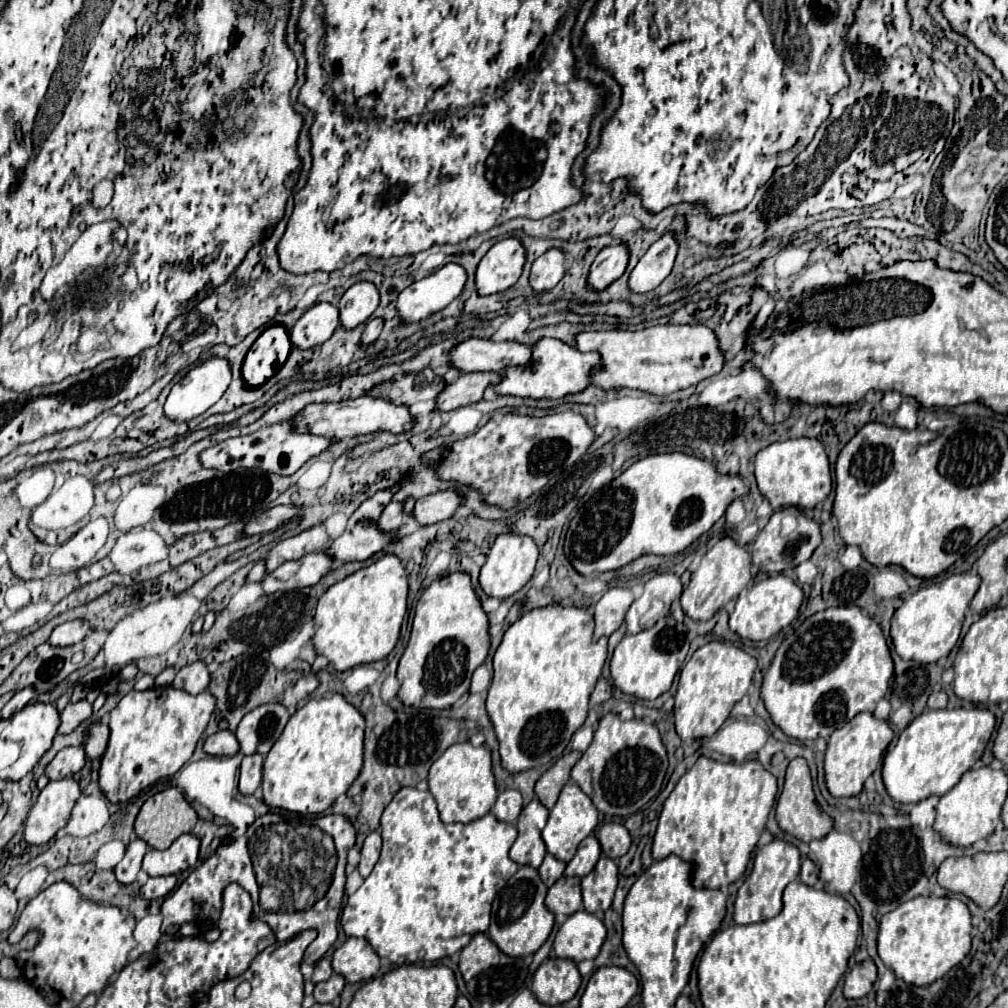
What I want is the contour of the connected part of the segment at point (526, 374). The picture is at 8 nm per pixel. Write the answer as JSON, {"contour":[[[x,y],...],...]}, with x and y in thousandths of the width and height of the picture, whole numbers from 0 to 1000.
{"contour":[[[539,334],[527,344],[529,352],[523,362],[511,362],[511,364],[501,364],[495,368],[497,380],[487,382],[487,386],[493,392],[511,392],[511,394],[527,394],[527,396],[555,396],[564,390],[578,388],[584,378],[584,368],[586,364],[594,362],[594,352],[592,350],[576,350],[570,344]]]}

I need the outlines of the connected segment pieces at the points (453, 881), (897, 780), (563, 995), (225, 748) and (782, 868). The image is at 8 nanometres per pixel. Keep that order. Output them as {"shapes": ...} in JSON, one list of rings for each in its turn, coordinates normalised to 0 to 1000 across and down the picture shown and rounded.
{"shapes":[[[[398,781],[378,809],[378,830],[380,830],[380,842],[378,842],[378,850],[376,850],[372,862],[360,874],[360,878],[350,888],[346,888],[344,898],[340,902],[338,920],[340,920],[344,930],[362,930],[368,936],[368,939],[374,943],[374,947],[384,949],[390,957],[410,957],[410,955],[428,955],[428,953],[434,953],[434,951],[439,951],[439,949],[447,949],[449,945],[457,943],[469,932],[469,928],[483,924],[485,912],[487,912],[487,896],[493,890],[493,884],[497,880],[501,880],[505,870],[515,862],[515,858],[509,856],[509,852],[505,850],[505,840],[513,832],[511,818],[499,816],[487,807],[483,807],[481,811],[471,813],[467,816],[439,816],[436,813],[434,797],[432,797],[432,793],[426,785],[416,785],[414,781]]],[[[947,701],[947,703],[930,703],[930,705],[916,705],[912,711],[908,711],[900,723],[892,729],[892,735],[888,741],[884,741],[878,747],[876,753],[876,777],[880,781],[880,787],[890,797],[910,797],[914,793],[920,793],[922,789],[938,789],[957,765],[961,765],[975,749],[975,743],[979,741],[983,729],[987,723],[987,709],[977,701]]],[[[541,951],[529,967],[527,983],[541,997],[555,997],[572,985],[576,967],[572,957],[564,951]]],[[[223,723],[223,725],[211,727],[203,733],[201,745],[205,749],[233,749],[233,747],[237,747],[237,737],[235,737],[233,727]]],[[[767,832],[765,836],[757,838],[747,852],[747,864],[743,866],[743,870],[731,884],[729,908],[727,908],[729,916],[743,918],[743,916],[753,916],[753,914],[769,910],[775,904],[777,882],[781,876],[793,870],[793,860],[795,860],[795,850],[789,838],[775,832]]]]}

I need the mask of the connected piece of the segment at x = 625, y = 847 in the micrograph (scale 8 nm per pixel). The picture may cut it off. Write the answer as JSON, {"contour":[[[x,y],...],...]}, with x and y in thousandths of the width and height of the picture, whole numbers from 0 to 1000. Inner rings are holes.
{"contour":[[[602,816],[594,822],[592,832],[596,836],[596,844],[598,848],[606,850],[606,852],[614,852],[624,844],[626,838],[626,830],[624,824],[616,818],[616,816]]]}

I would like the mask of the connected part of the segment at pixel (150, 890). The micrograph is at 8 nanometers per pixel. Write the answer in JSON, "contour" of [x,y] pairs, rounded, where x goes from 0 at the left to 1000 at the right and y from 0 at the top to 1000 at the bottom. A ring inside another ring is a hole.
{"contour":[[[168,868],[168,870],[148,870],[146,876],[140,880],[140,890],[142,892],[158,892],[158,890],[164,890],[172,884],[176,876],[176,870],[174,868]]]}

